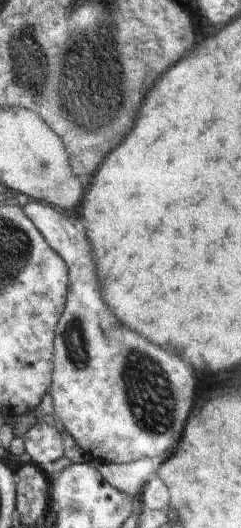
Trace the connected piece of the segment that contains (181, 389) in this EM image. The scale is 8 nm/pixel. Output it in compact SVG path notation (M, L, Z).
M30 200L25 206L21 207L25 214L37 225L41 234L48 240L48 243L56 250L68 263L70 283L68 292L68 301L66 304L65 312L61 317L60 324L56 330L55 342L55 366L52 374L52 386L50 393L54 398L54 418L60 420L76 444L81 448L81 452L86 458L100 458L102 461L108 463L115 463L124 465L133 461L139 461L142 458L165 458L170 454L169 450L173 451L176 442L180 439L181 430L183 430L183 422L191 410L191 402L193 402L193 376L189 372L189 368L179 362L177 356L171 356L169 352L149 344L147 340L143 340L141 336L137 336L135 332L131 332L123 323L119 322L115 315L105 306L105 302L101 300L102 294L100 293L99 275L95 274L94 258L92 257L92 244L89 238L85 236L85 232L79 232L69 220L67 220L67 213L55 210L53 206L47 206L43 202Z

